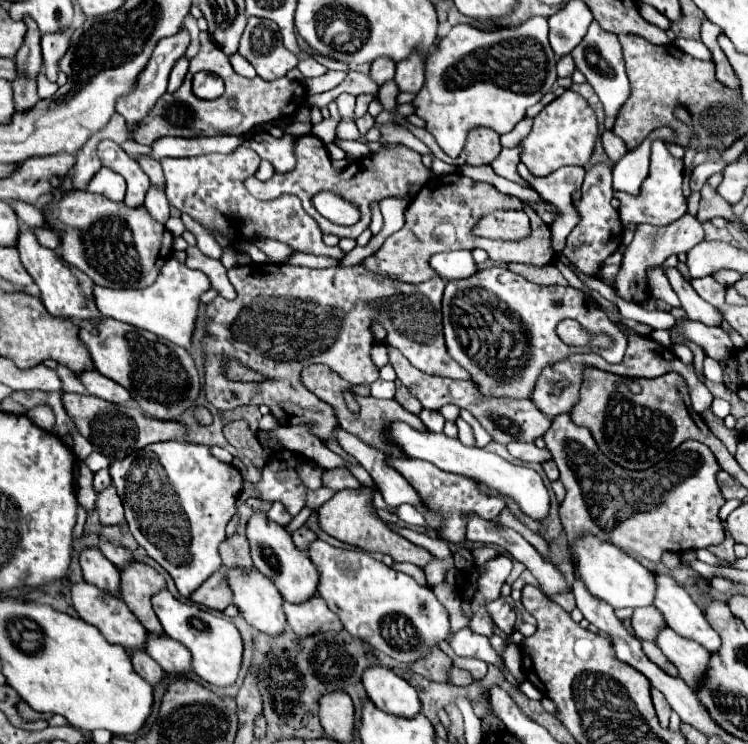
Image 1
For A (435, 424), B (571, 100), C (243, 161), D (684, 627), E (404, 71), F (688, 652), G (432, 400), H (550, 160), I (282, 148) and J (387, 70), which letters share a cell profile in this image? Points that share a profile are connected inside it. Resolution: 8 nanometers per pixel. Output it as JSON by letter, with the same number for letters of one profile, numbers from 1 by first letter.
{"A":1,"B":2,"C":3,"D":4,"E":5,"F":6,"G":7,"H":2,"I":8,"J":9}

